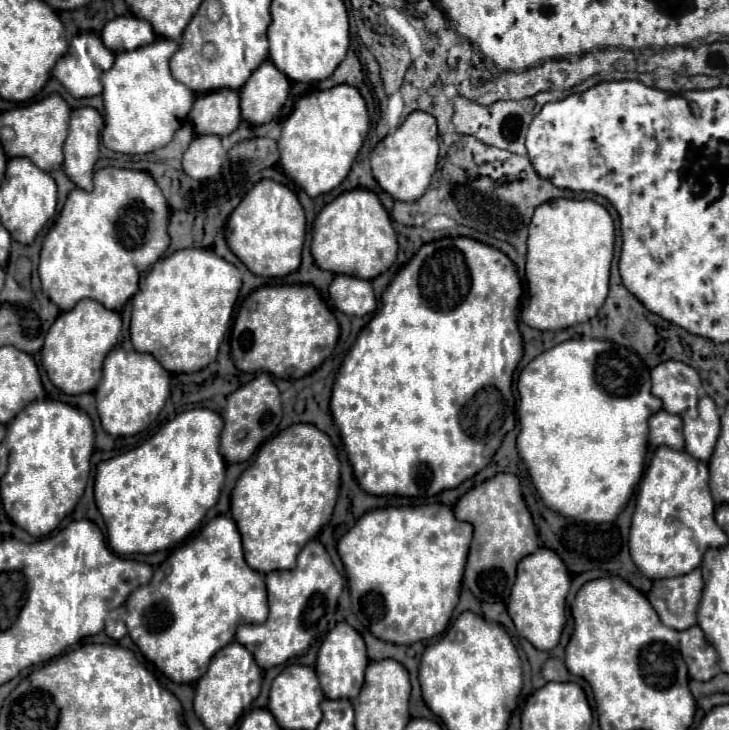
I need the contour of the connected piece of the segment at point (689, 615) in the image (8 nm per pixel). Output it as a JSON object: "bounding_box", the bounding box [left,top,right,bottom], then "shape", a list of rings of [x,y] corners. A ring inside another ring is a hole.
{"bounding_box":[647,569,703,631],"shape":[[[693,569],[679,577],[653,581],[647,599],[667,627],[683,631],[697,623],[695,611],[701,599],[701,591],[703,591],[701,571]]]}

